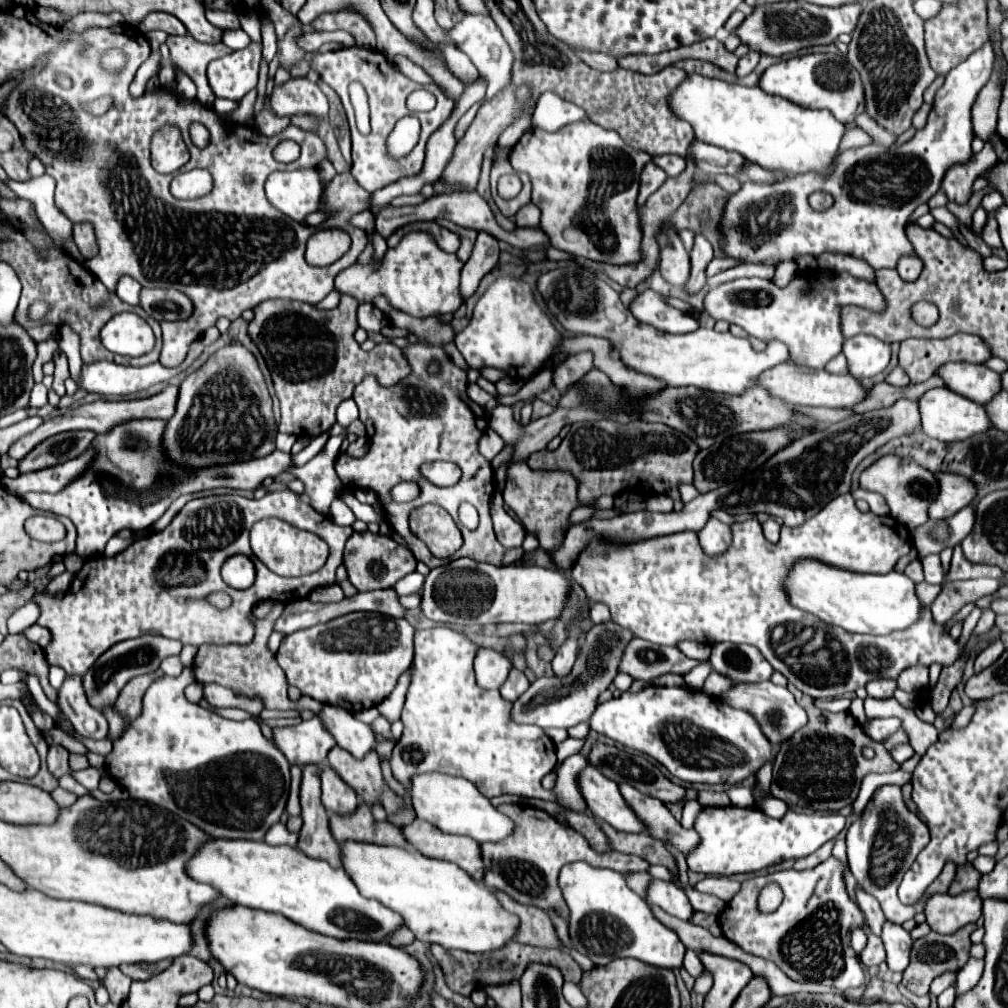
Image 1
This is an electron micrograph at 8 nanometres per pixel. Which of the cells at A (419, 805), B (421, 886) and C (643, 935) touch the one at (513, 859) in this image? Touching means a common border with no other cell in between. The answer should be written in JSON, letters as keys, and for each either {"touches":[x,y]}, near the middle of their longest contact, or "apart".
{"A":{"touches":[509,834]},"B":{"touches":[486,885]},"C":{"touches":[588,864]}}

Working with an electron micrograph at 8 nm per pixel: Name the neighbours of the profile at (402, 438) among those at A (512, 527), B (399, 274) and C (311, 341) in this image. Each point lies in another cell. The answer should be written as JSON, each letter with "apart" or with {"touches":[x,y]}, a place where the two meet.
{"A":{"touches":[493,527]},"B":{"touches":[402,311]},"C":{"touches":[378,379]}}

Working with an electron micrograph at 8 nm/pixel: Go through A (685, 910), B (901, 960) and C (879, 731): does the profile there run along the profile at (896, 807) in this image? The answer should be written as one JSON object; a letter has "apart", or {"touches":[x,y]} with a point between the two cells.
{"A":"apart","B":{"touches":[894,921]},"C":"apart"}

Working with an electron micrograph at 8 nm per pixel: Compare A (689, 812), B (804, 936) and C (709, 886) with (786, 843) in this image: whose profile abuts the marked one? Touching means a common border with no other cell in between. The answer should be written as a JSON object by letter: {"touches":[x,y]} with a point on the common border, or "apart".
{"A":{"touches":[696,817]},"B":{"touches":[760,872]},"C":{"touches":[722,875]}}

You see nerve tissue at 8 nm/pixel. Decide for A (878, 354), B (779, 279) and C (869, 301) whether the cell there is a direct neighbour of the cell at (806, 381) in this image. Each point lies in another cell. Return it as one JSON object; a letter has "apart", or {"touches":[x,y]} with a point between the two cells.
{"A":{"touches":[854,377]},"B":"apart","C":{"touches":[805,365]}}

